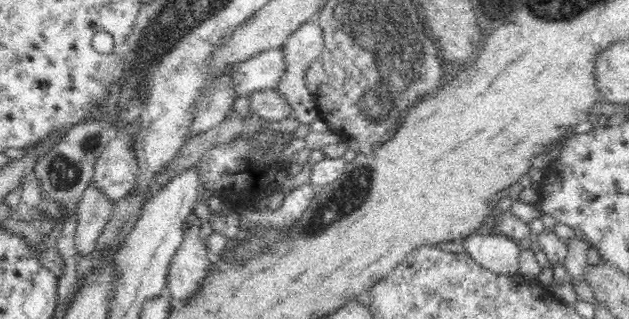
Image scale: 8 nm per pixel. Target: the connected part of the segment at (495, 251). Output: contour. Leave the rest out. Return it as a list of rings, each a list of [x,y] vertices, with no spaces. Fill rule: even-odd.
[[[478,232],[464,237],[461,242],[466,252],[483,269],[503,275],[516,275],[520,272],[520,246],[513,239],[501,234],[486,236]]]

